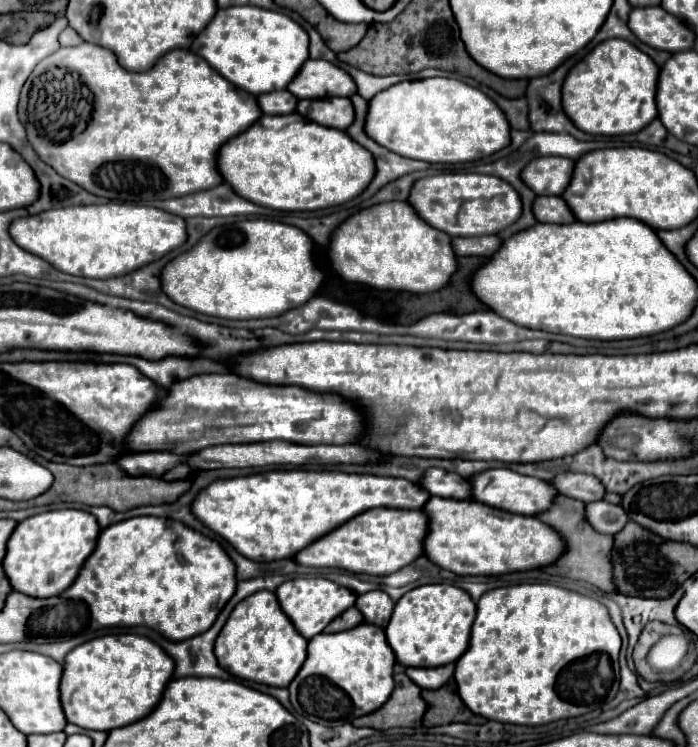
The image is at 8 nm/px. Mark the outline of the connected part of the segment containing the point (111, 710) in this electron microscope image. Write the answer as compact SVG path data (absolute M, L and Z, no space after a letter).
M122 633L90 639L66 655L60 699L68 723L84 729L112 731L144 719L154 711L174 673L174 659L142 635Z

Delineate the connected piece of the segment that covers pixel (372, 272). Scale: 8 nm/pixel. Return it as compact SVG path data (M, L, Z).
M408 201L378 203L348 217L334 231L328 257L344 281L384 291L434 293L444 289L458 269L452 237L430 227Z

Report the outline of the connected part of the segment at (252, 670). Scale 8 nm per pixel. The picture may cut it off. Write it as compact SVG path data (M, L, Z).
M258 591L234 607L216 639L214 651L222 669L240 679L288 687L306 659L306 645L308 641L282 613L276 595L270 591Z

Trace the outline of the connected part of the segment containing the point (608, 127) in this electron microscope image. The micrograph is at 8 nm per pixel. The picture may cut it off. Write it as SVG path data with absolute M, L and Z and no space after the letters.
M622 39L598 43L564 81L562 105L578 129L590 135L630 135L658 117L656 85L660 67L636 45Z

